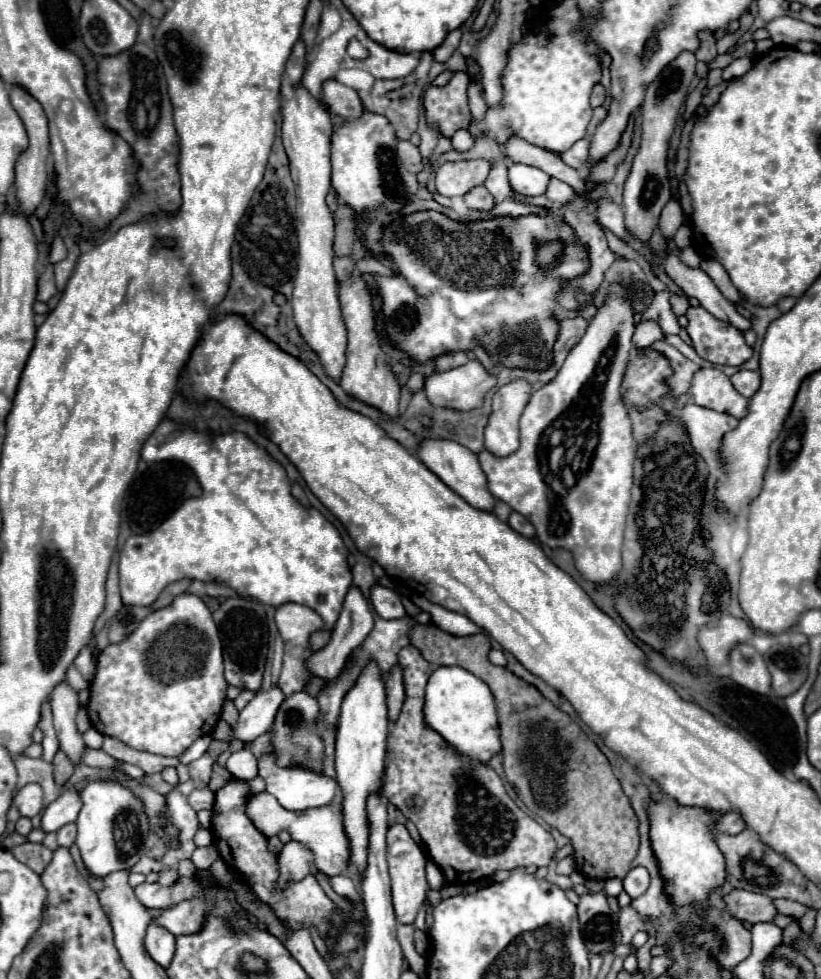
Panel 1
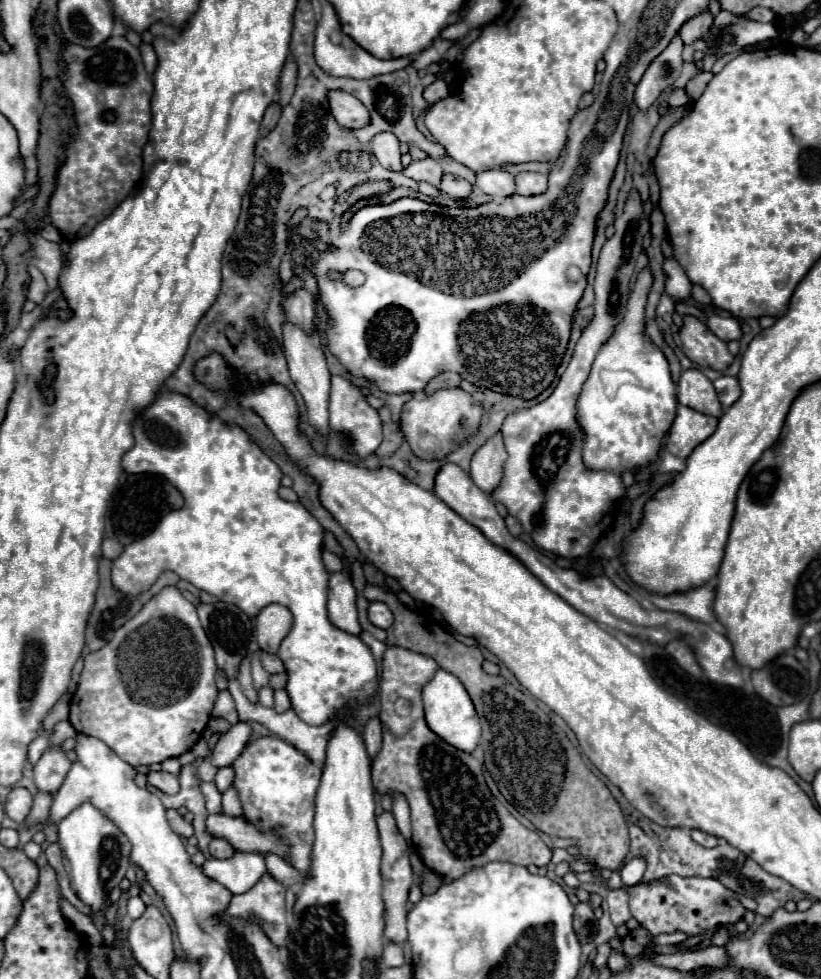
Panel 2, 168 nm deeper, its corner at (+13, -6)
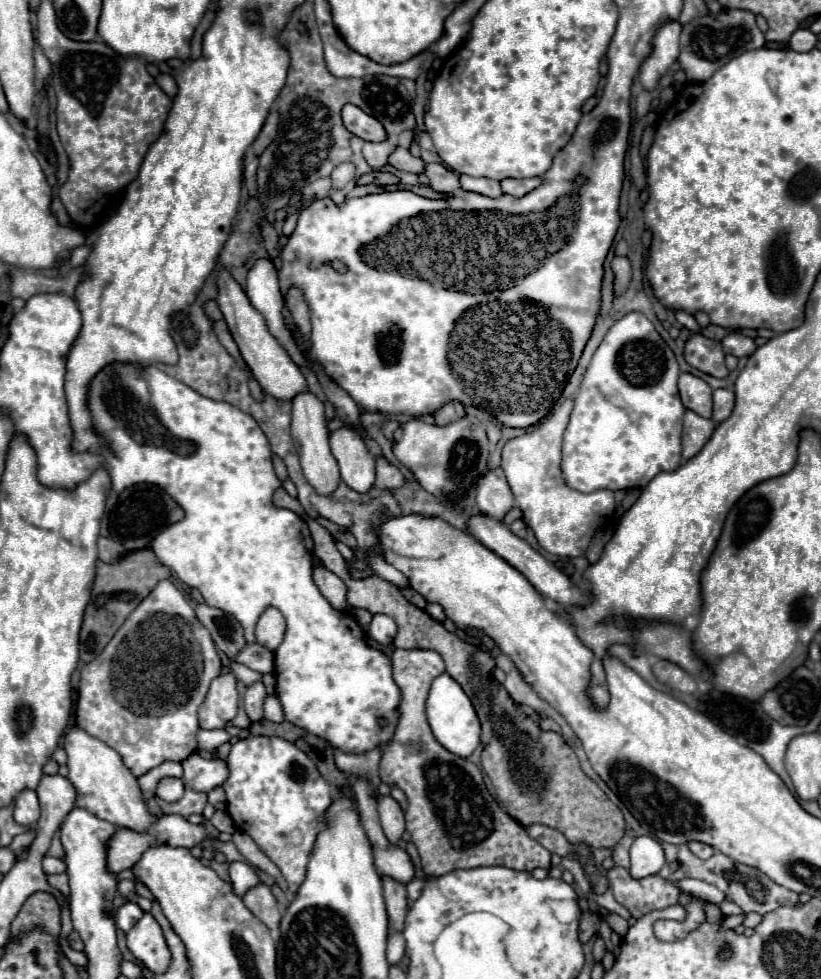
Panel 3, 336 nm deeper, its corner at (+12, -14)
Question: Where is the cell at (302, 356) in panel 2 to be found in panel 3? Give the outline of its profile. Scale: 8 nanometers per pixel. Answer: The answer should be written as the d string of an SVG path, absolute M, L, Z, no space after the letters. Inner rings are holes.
M310 390L296 394L292 400L292 438L298 448L298 456L300 456L306 480L312 484L312 488L318 494L332 494L338 486L338 480L340 480L338 462L334 460L332 450L330 450L324 402L316 394L312 394Z

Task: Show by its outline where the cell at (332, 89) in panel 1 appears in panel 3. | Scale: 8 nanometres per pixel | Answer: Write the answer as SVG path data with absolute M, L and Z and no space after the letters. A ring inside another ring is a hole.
M346 104L342 108L342 122L344 122L348 132L352 132L354 136L358 136L362 140L382 142L386 138L386 132L384 132L382 124L378 124L378 120L374 120L372 116L362 112L354 104Z

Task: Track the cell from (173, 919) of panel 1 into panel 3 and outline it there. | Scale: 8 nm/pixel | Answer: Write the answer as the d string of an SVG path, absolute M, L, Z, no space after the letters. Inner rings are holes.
M258 884L256 888L248 890L244 894L244 904L246 908L260 918L268 928L278 928L280 926L280 910L278 910L278 900L270 892L266 884Z

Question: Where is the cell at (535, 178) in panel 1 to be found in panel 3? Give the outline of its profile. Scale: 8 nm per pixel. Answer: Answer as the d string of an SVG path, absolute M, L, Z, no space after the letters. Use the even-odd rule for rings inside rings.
M460 176L460 184L464 190L468 192L476 192L488 198L500 198L502 196L502 188L500 182L490 180L490 178L472 178L472 176Z

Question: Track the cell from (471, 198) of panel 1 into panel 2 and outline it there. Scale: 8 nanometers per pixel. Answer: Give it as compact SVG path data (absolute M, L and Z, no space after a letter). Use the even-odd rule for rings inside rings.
M443 174L441 178L441 184L439 184L439 190L449 194L451 198L457 198L457 200L463 200L471 194L471 184L459 176L453 176L453 174Z

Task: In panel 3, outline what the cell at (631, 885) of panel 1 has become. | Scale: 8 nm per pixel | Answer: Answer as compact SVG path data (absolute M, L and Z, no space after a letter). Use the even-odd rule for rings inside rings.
M640 836L634 840L630 848L630 876L640 880L652 874L658 874L658 870L664 864L664 850L658 840L650 836Z

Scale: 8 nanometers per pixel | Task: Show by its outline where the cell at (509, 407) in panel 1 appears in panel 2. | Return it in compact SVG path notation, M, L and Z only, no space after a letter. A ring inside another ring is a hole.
M495 434L493 438L489 438L487 444L481 446L473 454L471 478L485 494L491 494L493 488L497 488L497 484L501 484L505 460L507 460L507 452L505 452L501 434Z

